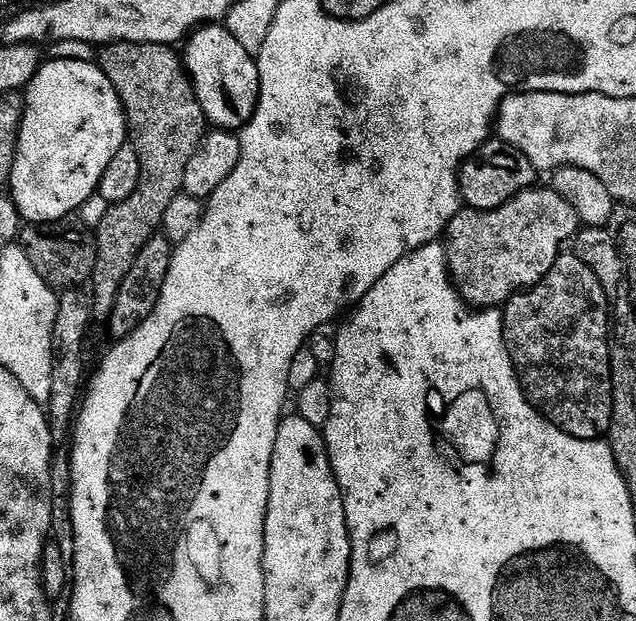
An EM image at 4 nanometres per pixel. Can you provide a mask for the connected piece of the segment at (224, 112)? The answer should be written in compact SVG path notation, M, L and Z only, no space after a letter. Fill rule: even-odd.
M211 22L194 33L191 58L195 62L195 78L203 98L205 116L223 130L239 130L255 115L261 95L261 68L247 53L242 39L219 22Z

